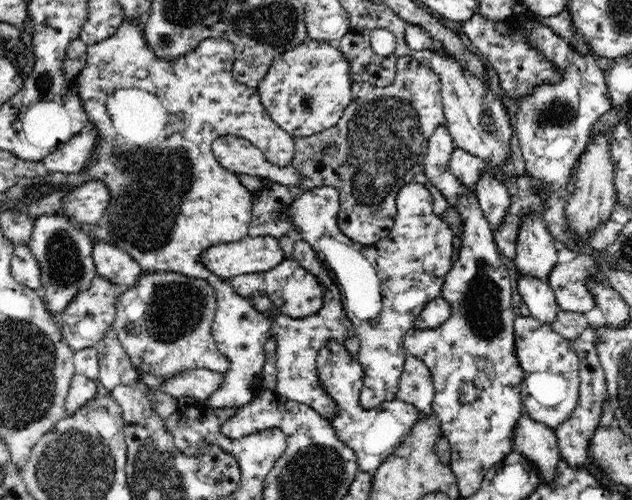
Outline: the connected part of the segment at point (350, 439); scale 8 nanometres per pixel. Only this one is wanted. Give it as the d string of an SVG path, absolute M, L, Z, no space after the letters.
M330 341L318 350L316 370L318 381L339 406L338 416L329 421L331 426L334 427L339 440L354 450L360 470L374 472L392 452L399 448L402 438L408 435L412 426L420 420L419 411L410 402L403 402L397 398L371 409L363 409L359 397L364 381L364 370L337 341Z

